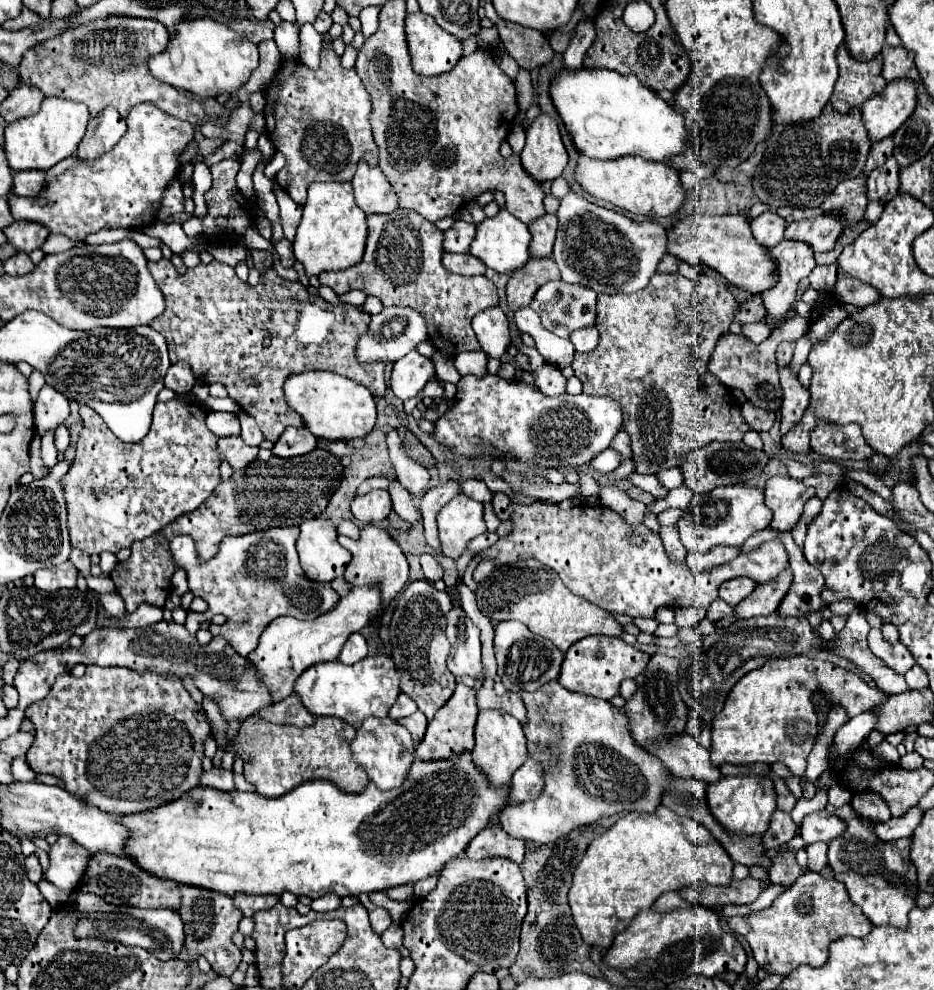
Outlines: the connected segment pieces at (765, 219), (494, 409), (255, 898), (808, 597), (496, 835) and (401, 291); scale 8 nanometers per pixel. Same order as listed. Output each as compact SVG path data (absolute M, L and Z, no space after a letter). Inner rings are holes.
M765 211L763 215L751 219L751 231L753 237L763 247L775 247L779 241L783 241L783 231L787 223L783 217L779 217L775 211Z
M487 371L485 377L465 375L459 379L453 405L435 421L433 439L461 457L513 457L545 471L589 463L609 447L621 429L621 421L621 407L609 397L589 397L585 393L549 397L523 381L503 379ZM483 443L495 447L497 453L489 455L481 447Z
M235 895L233 897L233 903L235 907L241 909L241 913L245 917L253 917L257 911L265 911L265 909L271 909L275 903L279 903L279 897L277 895Z
M791 533L779 535L779 539L783 541L783 545L789 553L793 580L789 593L781 601L777 613L799 617L799 615L807 615L807 613L813 613L813 611L823 611L825 607L829 607L821 599L821 591L825 589L825 577L821 575L821 571L817 571L817 567L809 565L803 551L793 543Z
M487 827L471 839L469 847L465 849L465 857L469 859L491 859L503 857L515 863L521 863L525 855L525 841L509 837L501 827Z
M397 209L389 215L367 215L367 229L369 237L363 261L343 271L321 273L321 285L331 287L337 295L359 289L365 295L377 297L385 307L411 307L421 311L429 323L429 331L437 333L437 337L429 337L429 341L437 345L441 353L457 355L461 351L479 349L477 337L471 329L471 319L479 311L499 303L495 285L483 275L451 275L441 265L443 233L433 223L417 215L417 211Z

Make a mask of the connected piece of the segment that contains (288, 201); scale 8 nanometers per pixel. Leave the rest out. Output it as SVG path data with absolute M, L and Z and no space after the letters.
M285 191L277 193L277 201L279 201L279 219L281 219L283 235L287 241L293 241L301 221L301 205L297 205Z

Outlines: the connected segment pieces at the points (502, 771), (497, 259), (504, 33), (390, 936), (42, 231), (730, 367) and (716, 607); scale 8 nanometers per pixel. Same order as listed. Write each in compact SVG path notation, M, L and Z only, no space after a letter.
M481 711L475 725L475 749L473 749L475 767L485 773L491 787L499 789L511 783L513 773L527 761L527 745L521 723L505 711Z
M501 209L497 217L493 219L483 219L481 223L475 225L477 233L475 239L469 247L469 253L477 259L481 259L489 269L495 269L499 273L511 273L517 267L523 267L529 261L529 241L531 233L525 223L521 223L517 217L513 217L507 209Z
M485 3L485 15L499 25L499 37L521 69L531 71L553 59L553 49L541 31L501 21L491 3Z
M393 923L387 931L383 931L381 939L383 939L385 947L395 947L395 949L399 949L399 947L403 945L403 931L401 931L401 925Z
M13 221L9 227L3 229L3 233L7 235L7 241L15 245L17 251L31 253L33 249L39 249L43 245L49 235L49 229L35 221Z
M789 319L783 329L775 331L767 341L763 341L761 345L751 343L745 335L721 335L721 339L717 341L717 347L711 353L711 361L709 361L709 373L713 373L725 387L733 387L743 391L745 395L755 395L755 405L761 409L769 409L769 411L779 411L781 409L781 399L783 399L783 391L779 385L779 373L777 373L777 363L775 363L775 347L781 341L793 341L793 335L803 335L807 325L797 325L797 319Z
M715 599L711 605L709 605L709 609L707 609L707 619L709 621L719 621L719 619L723 619L723 617L729 617L729 615L733 615L733 607L729 607L725 601L721 601L721 599Z

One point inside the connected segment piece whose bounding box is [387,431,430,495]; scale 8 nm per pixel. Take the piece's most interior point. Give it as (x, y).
(412, 476)

